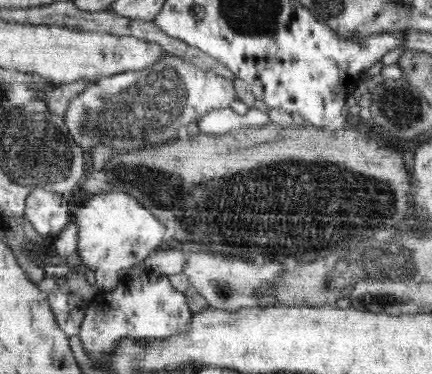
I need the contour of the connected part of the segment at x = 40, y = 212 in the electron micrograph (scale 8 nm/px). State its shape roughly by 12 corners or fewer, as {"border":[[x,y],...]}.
{"border":[[40,186],[24,214],[44,241],[73,219],[65,195]]}

